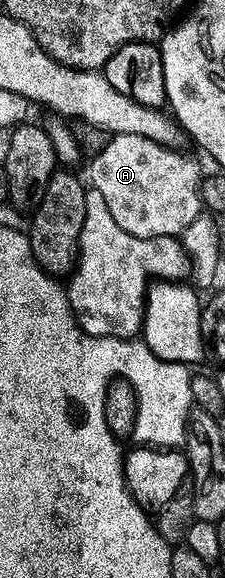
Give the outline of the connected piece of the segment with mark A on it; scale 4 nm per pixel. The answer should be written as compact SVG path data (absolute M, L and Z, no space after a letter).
M115 134L98 154L92 155L89 178L92 189L98 190L107 203L115 224L123 232L140 238L180 236L202 213L201 179L203 170L180 149L155 144L147 136Z

